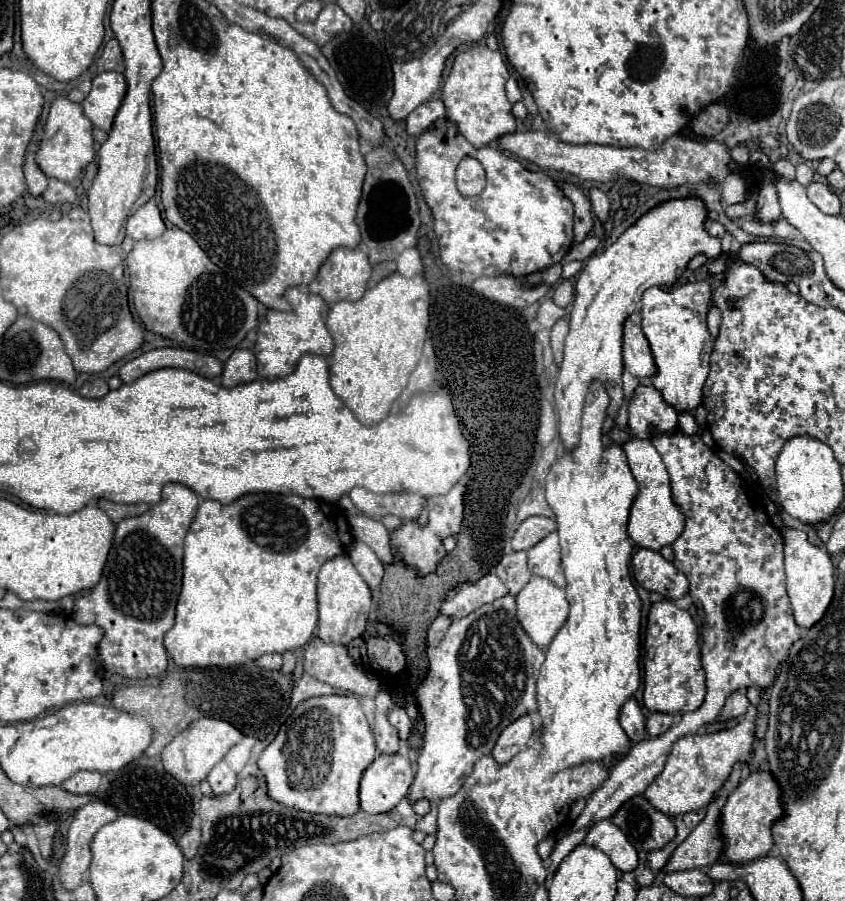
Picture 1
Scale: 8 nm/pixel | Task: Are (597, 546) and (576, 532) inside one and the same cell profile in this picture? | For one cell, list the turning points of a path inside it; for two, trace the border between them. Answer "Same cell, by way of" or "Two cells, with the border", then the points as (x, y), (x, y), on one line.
Same cell, by way of (587, 542)

